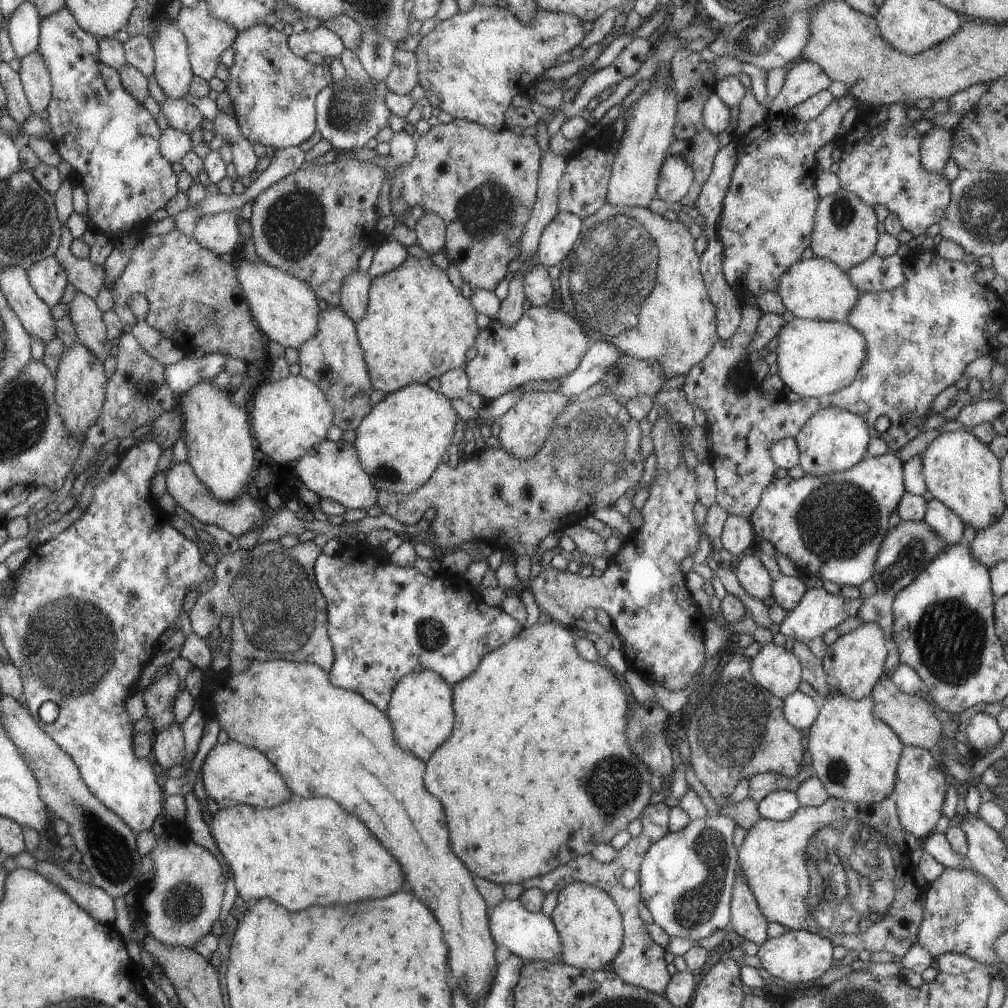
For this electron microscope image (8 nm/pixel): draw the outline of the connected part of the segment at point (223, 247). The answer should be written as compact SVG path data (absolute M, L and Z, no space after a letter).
M229 211L201 216L191 235L203 248L219 255L231 254L239 242L237 224Z

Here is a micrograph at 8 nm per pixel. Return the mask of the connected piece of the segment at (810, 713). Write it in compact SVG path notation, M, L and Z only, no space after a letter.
M795 691L793 694L782 698L783 716L789 724L799 728L800 731L809 728L817 716L819 707L820 702L818 700L812 700L800 691Z

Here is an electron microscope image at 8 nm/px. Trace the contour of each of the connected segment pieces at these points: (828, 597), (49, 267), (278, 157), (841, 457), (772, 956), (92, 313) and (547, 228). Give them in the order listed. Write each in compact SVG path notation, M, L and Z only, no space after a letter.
M823 587L808 588L797 606L789 611L789 615L779 625L778 632L791 641L801 641L810 650L815 658L822 659L827 650L827 646L822 642L821 637L830 628L835 628L846 618L857 616L861 610L862 598L847 599L842 595L827 592Z
M55 255L48 256L36 262L28 270L31 284L47 304L55 306L61 303L61 298L69 286L66 270Z
M299 147L275 149L269 166L255 177L255 180L245 188L240 195L245 202L253 200L262 190L280 181L289 173L295 172L303 164L303 154Z
M833 405L819 407L794 436L798 445L799 466L805 475L816 477L847 470L863 458L870 438L869 425L863 417Z
M787 929L783 934L769 937L756 953L761 966L775 978L785 982L809 982L821 976L831 966L831 943L827 937L803 929Z
M77 290L77 295L71 301L70 316L75 323L79 342L104 362L116 353L116 344L111 344L108 337L108 326L104 312L99 308L96 299Z
M557 211L542 228L536 246L539 263L551 269L557 267L579 239L582 232L581 221L574 214Z

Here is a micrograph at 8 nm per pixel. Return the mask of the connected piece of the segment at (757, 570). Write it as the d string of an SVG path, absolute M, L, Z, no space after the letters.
M745 554L733 568L737 582L750 597L761 602L770 595L773 582L759 559L752 554Z

